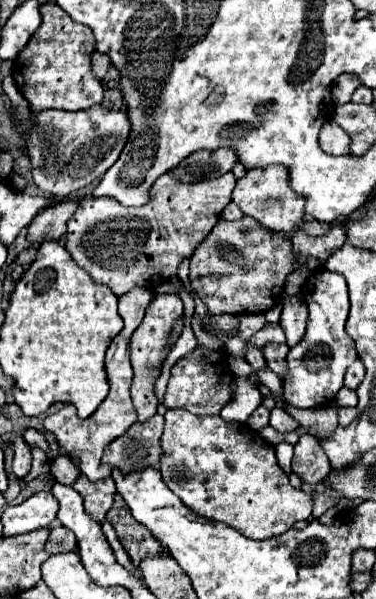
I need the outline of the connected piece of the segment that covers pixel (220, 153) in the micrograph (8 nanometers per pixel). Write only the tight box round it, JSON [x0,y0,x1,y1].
[170,149,236,183]

